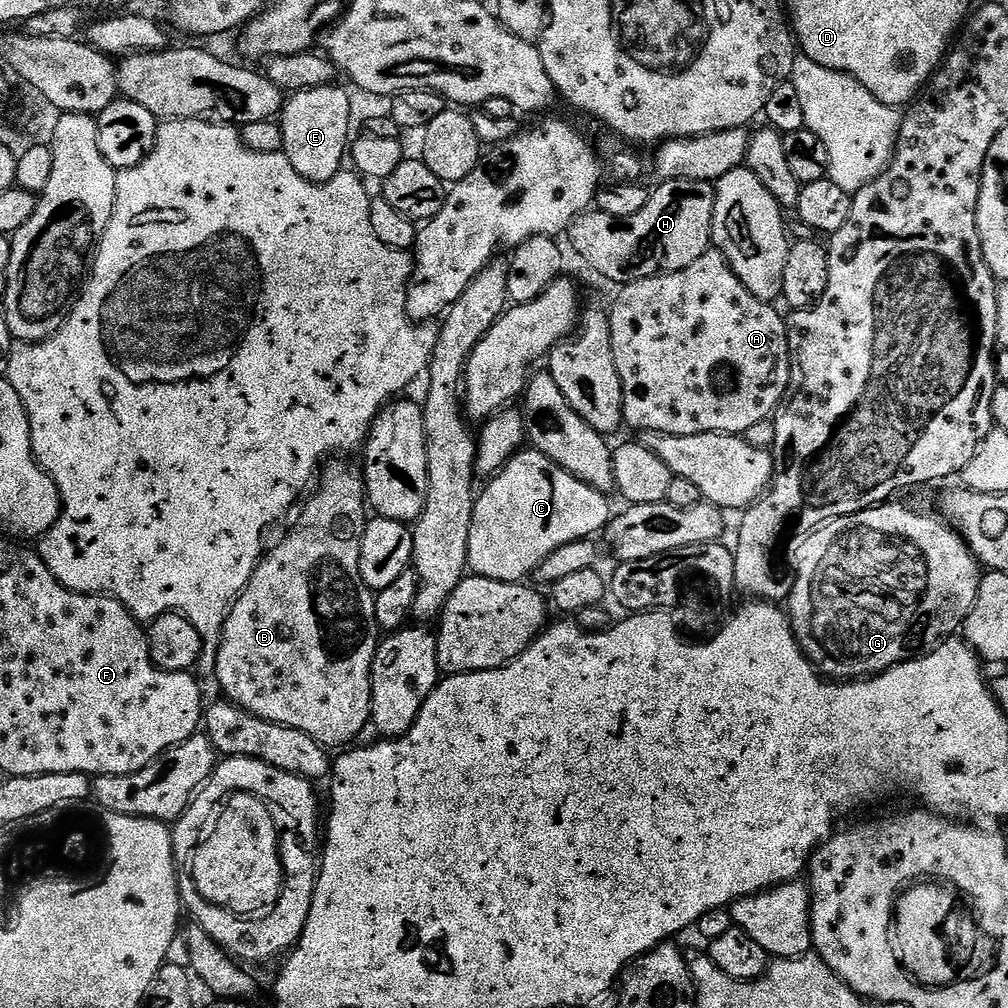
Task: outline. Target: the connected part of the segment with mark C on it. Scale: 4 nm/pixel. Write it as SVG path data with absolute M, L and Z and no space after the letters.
M521 450L511 456L508 464L485 484L488 485L479 489L470 522L467 571L471 575L498 582L519 584L527 581L527 576L531 577L537 566L550 558L558 546L595 537L595 532L603 533L614 515L614 509L608 505L609 497L605 493L594 490L589 484L583 484L535 450Z

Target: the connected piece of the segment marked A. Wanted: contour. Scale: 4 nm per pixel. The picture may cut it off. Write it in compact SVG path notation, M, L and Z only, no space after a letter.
M709 250L698 258L698 262L690 262L686 270L677 272L661 272L658 276L642 278L633 284L623 285L619 289L616 301L610 307L608 321L612 327L612 349L614 350L614 366L622 382L624 395L624 424L627 427L641 428L644 434L662 436L697 436L698 434L723 434L739 436L747 434L750 426L758 426L758 422L769 419L779 409L784 396L788 393L790 382L790 354L788 353L788 325L785 317L777 314L775 307L767 300L754 298L746 286L732 273L728 259L722 253Z

